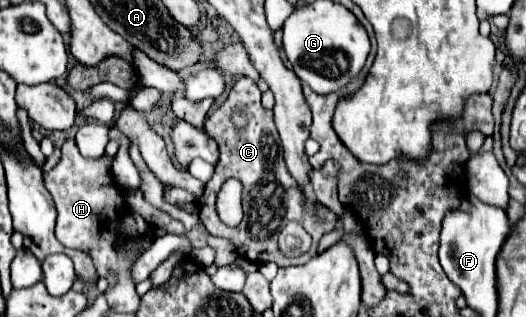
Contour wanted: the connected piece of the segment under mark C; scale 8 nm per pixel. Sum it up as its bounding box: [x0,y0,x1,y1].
[198,77,314,267]

